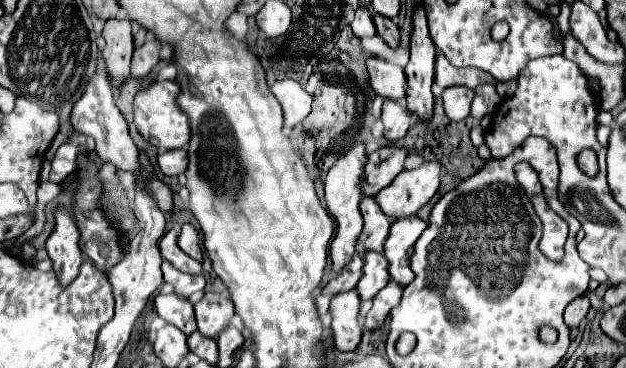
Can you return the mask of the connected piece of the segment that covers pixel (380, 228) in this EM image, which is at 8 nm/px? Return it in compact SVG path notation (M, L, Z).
M367 197L361 201L361 215L363 215L363 231L359 235L359 245L363 251L383 251L383 243L389 235L391 221L389 217L379 209L373 197Z

